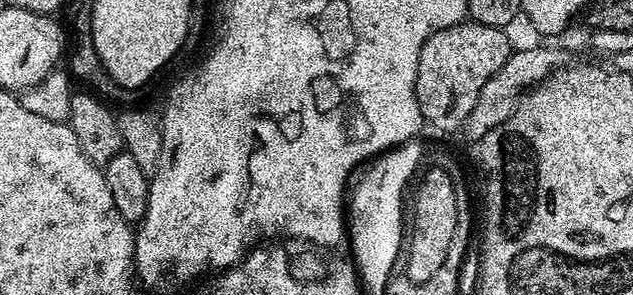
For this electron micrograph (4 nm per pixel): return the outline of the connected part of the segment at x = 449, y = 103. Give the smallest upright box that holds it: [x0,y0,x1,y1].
[415,21,511,132]

